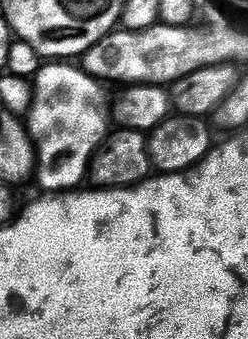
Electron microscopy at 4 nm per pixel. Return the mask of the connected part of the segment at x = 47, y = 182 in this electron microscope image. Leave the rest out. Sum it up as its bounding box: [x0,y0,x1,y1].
[27,63,111,195]

